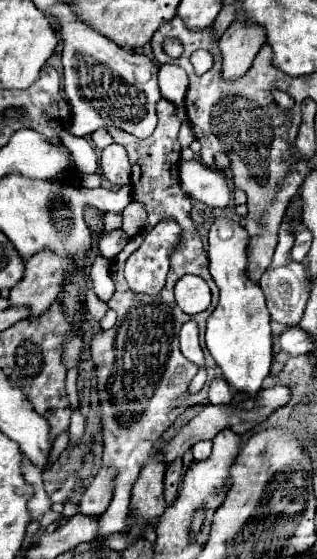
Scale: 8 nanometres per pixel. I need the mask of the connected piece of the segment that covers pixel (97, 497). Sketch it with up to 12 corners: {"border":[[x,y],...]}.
{"border":[[100,471],[80,499],[80,513],[96,517],[108,507],[112,471]]}

